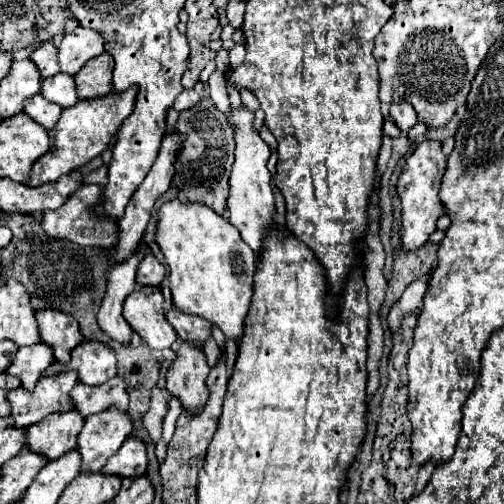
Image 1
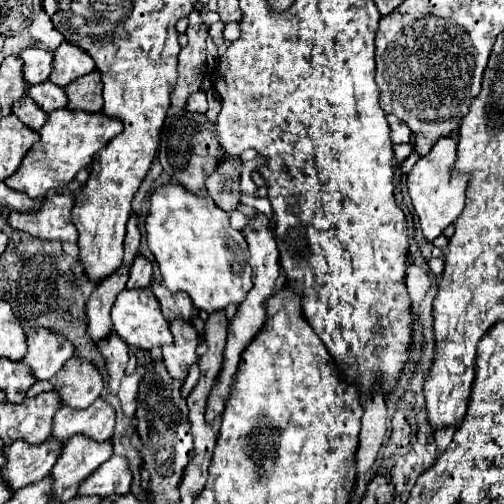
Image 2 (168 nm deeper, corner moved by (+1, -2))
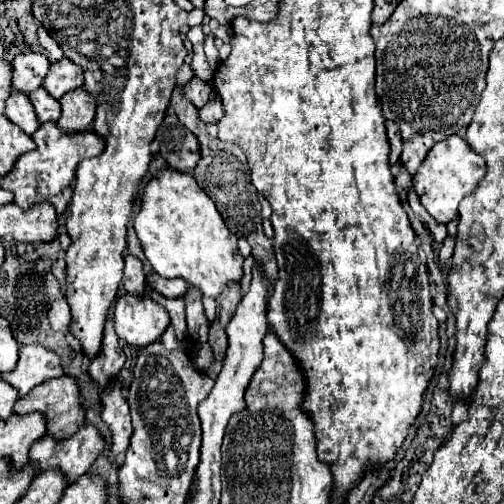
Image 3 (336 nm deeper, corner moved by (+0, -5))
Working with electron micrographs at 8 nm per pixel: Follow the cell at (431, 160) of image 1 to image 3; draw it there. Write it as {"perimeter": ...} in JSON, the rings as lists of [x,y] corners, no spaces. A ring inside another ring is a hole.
{"perimeter":[[[450,136],[432,146],[426,160],[412,176],[412,184],[420,196],[420,202],[426,208],[426,212],[438,224],[448,224],[458,216],[460,200],[466,198],[468,194],[472,194],[472,190],[476,190],[476,186],[480,184],[484,174],[486,174],[484,158],[476,156],[470,150],[470,146],[466,144],[466,140],[462,140],[460,136]]]}

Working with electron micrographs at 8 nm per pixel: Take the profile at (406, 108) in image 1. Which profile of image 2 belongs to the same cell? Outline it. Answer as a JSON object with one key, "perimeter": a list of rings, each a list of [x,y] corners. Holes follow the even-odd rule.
{"perimeter":[[[387,115],[387,121],[389,121],[389,127],[391,127],[391,141],[393,141],[393,145],[411,141],[411,131],[405,127],[403,121],[395,119],[395,115]]]}

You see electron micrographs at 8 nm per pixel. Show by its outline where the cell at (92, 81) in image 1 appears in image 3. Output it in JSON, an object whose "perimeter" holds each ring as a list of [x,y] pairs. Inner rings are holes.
{"perimeter":[[[76,88],[60,98],[62,104],[62,116],[58,120],[58,126],[66,132],[76,130],[90,130],[96,114],[96,100],[88,90]]]}

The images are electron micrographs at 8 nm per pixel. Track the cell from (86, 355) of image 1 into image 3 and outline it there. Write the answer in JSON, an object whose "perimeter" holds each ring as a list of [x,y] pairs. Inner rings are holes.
{"perimeter":[[[60,376],[52,382],[44,382],[44,386],[34,386],[32,392],[28,392],[24,398],[20,398],[14,404],[16,414],[28,414],[28,412],[44,412],[48,416],[48,428],[46,434],[52,434],[56,438],[68,438],[72,436],[82,422],[86,420],[86,406],[80,402],[80,388],[74,376]]]}

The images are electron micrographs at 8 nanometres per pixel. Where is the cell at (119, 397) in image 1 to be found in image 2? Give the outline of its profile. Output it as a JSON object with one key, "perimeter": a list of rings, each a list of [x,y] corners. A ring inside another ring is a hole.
{"perimeter":[[[101,397],[87,411],[67,411],[61,407],[55,413],[51,437],[65,443],[73,435],[87,435],[93,441],[107,441],[115,429],[115,411]]]}

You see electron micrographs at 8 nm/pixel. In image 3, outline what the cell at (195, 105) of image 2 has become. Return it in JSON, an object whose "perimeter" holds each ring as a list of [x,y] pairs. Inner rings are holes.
{"perimeter":[[[210,96],[210,100],[198,110],[198,114],[200,114],[200,120],[206,122],[206,124],[208,122],[218,122],[222,118],[222,114],[224,114],[220,98],[218,96]]]}

